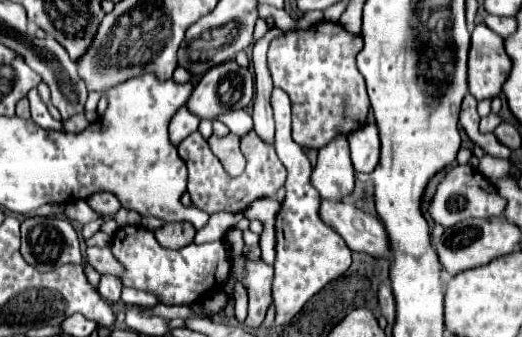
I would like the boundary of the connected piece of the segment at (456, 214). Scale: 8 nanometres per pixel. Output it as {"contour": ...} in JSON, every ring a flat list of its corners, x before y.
{"contour":[[453,166,441,184,437,186,437,192,429,204,429,214,435,222,439,222,445,228,451,228,453,224,465,220,465,218,491,218,501,216,505,210,505,198,499,196,497,188,477,170,471,166]]}

